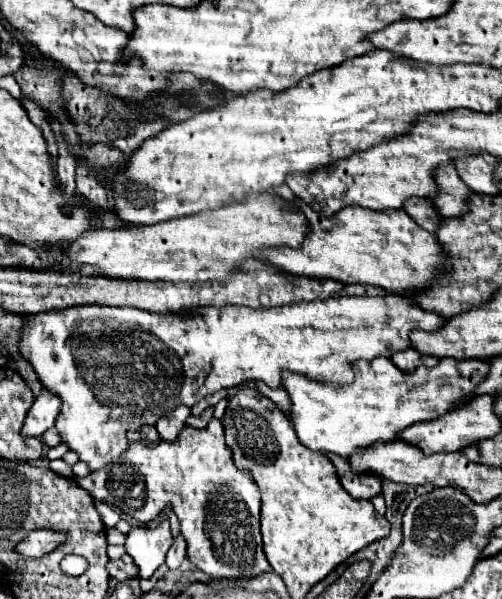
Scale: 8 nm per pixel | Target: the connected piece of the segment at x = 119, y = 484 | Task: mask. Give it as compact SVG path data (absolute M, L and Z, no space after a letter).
M212 418L208 428L202 430L186 426L176 442L160 442L156 448L148 448L144 442L134 442L126 454L128 460L114 464L114 468L106 466L88 474L86 478L76 478L78 486L88 490L94 500L104 500L130 514L138 524L152 522L166 506L170 506L180 520L180 532L186 540L188 560L192 560L196 568L208 574L212 580L254 578L270 570L260 536L260 490L250 474L242 472L234 464L232 450L224 442L224 428L220 420Z

